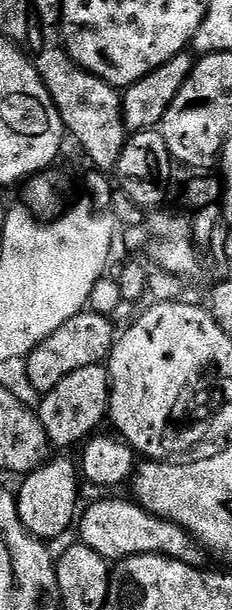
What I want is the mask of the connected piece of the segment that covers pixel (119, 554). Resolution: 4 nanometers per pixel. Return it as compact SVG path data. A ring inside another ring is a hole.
M105 498L87 505L78 516L78 536L83 544L94 550L94 554L102 554L109 562L128 560L131 556L165 556L192 568L204 568L206 564L206 549L185 528L152 515L132 498Z

